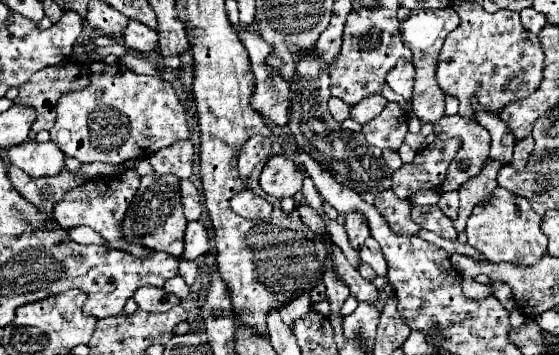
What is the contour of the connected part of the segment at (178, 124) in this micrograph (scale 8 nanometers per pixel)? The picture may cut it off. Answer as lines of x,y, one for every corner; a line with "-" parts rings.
108,66
104,72
94,72
90,84
80,92
68,92
58,100
58,118
50,130
50,140
72,158
78,158
84,164
90,162
110,162
120,164
128,158
148,158
164,146
170,146
178,140
188,138
188,124
184,106
174,90
174,86
156,76
138,76
124,66

